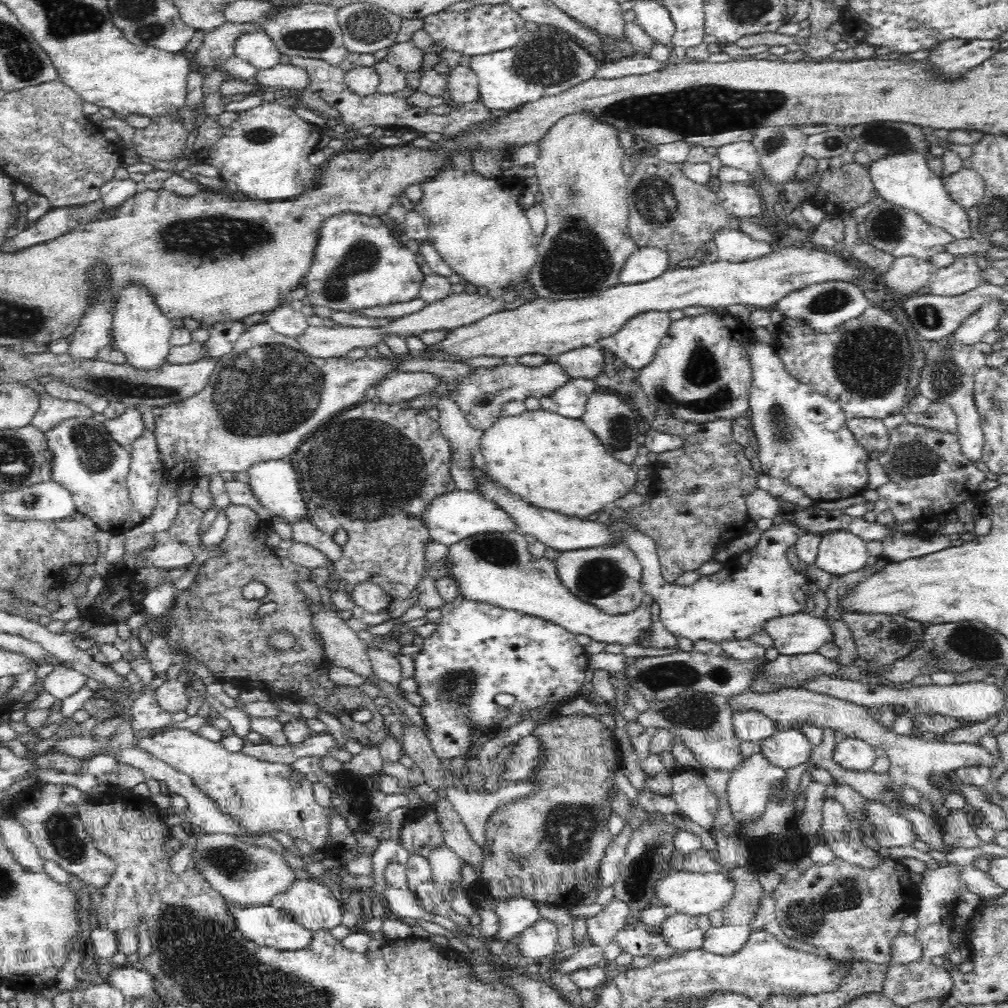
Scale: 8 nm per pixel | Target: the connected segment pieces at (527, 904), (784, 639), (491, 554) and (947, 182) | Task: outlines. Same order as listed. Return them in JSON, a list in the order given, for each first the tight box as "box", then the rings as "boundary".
[{"box":[495,897,540,947],"boundary":[[[522,897],[503,899],[495,910],[498,915],[496,936],[507,947],[513,947],[520,934],[540,918],[535,901]]]},{"box":[763,592,834,655],"boundary":[[[806,592],[807,610],[793,615],[774,617],[763,622],[764,632],[772,638],[778,653],[806,655],[817,653],[820,646],[834,644],[827,622],[810,614],[815,608],[813,592]]]},{"box":[444,532,654,647],"boundary":[[[520,532],[475,535],[449,548],[444,569],[450,569],[450,576],[455,576],[460,582],[460,595],[466,599],[488,602],[543,618],[562,626],[575,636],[586,635],[597,642],[624,647],[638,646],[640,636],[644,636],[650,628],[650,608],[654,604],[652,595],[645,593],[641,605],[632,614],[608,616],[565,590],[556,575],[554,562],[545,557],[532,557],[528,546],[528,537]]]},{"box":[943,168,986,210],"boundary":[[[970,168],[958,170],[955,174],[943,178],[943,185],[954,201],[966,210],[976,206],[986,194],[986,181],[979,172]]]}]

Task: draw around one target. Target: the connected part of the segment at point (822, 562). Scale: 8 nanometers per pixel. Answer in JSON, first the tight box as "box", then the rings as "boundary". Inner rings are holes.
{"box":[814,530,868,578],"boundary":[[[840,530],[827,533],[825,536],[820,537],[817,560],[814,564],[819,570],[824,571],[824,573],[834,574],[838,578],[862,570],[866,566],[868,558],[867,543],[858,538],[858,536],[854,536],[854,534]]]}

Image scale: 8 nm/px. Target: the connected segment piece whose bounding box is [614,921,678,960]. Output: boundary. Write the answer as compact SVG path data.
M641 921L623 927L614 942L633 957L650 956L656 960L678 952L678 949L668 946L660 935L648 932Z

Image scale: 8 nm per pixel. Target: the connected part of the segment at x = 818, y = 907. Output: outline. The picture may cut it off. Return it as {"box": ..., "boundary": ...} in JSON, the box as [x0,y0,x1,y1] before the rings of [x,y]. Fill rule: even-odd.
{"box":[773,858,919,964],"boundary":[[[834,858],[828,864],[815,864],[800,868],[796,880],[784,880],[773,892],[775,918],[786,936],[800,942],[824,949],[834,960],[868,961],[874,964],[889,964],[892,940],[901,932],[903,918],[917,910],[919,889],[909,879],[910,871],[899,860],[882,858],[874,868],[864,868],[842,858]]]}

